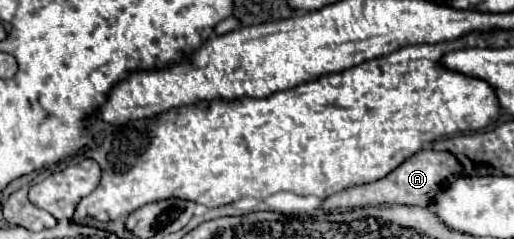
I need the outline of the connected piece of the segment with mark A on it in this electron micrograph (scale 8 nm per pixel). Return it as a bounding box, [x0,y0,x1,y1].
[322,149,460,211]

